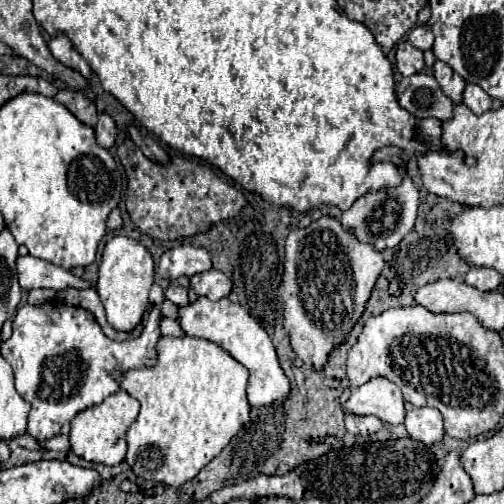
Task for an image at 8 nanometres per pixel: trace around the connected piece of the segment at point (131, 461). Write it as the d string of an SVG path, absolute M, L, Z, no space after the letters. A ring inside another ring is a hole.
M162 337L158 341L158 365L154 367L148 367L148 369L134 369L134 371L128 371L124 373L122 377L120 375L114 375L114 379L120 383L120 387L124 391L128 391L132 397L136 397L142 405L140 409L140 415L138 419L130 425L128 429L128 455L126 455L126 463L132 467L132 471L142 477L142 479L150 479L150 481L158 481L158 483L164 483L164 485L170 485L170 487L180 487L184 485L186 481L192 481L202 467L206 467L228 443L230 439L250 421L250 403L246 399L246 381L248 381L248 369L238 363L230 353L226 353L220 345L212 343L212 341L206 341L206 339L196 339L196 337L180 337L180 339L174 339L174 337Z

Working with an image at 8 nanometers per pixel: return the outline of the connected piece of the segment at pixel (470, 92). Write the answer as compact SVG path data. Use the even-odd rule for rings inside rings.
M466 85L462 101L470 107L474 115L482 115L484 111L492 109L492 97L478 85Z

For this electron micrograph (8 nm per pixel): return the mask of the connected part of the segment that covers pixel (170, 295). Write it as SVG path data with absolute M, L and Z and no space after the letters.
M170 285L170 287L166 289L166 299L170 299L172 303L176 303L178 307L184 307L184 305L188 303L188 289Z

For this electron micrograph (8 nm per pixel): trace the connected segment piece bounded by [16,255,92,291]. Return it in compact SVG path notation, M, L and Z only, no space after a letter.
M32 255L18 257L16 269L18 269L20 287L28 289L28 291L38 289L38 287L46 287L46 289L54 289L54 291L60 291L64 287L76 287L76 289L92 287L90 283L82 281L80 277L74 277L70 271L56 267L48 261L42 261L38 257L32 257Z

